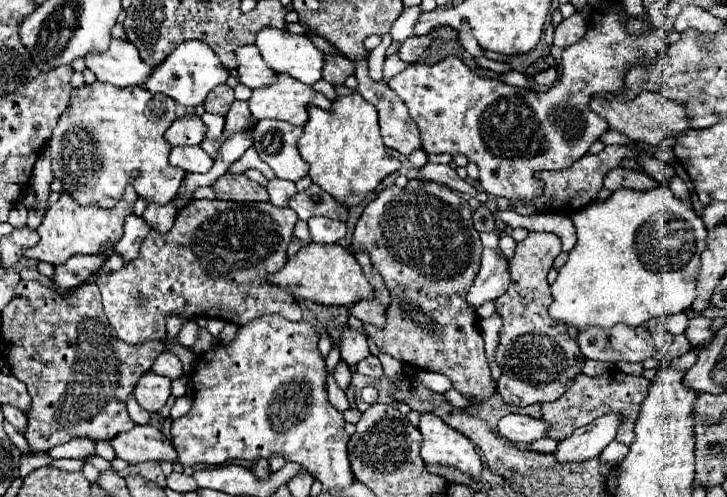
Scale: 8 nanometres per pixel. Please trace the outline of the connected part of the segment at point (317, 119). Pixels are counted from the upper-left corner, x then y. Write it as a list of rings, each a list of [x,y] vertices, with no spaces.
[[[360,93],[344,95],[334,101],[334,111],[320,111],[318,107],[308,109],[308,123],[298,139],[298,151],[310,165],[310,179],[336,201],[346,207],[360,205],[388,175],[396,173],[402,165],[384,147],[376,107],[366,103]]]

